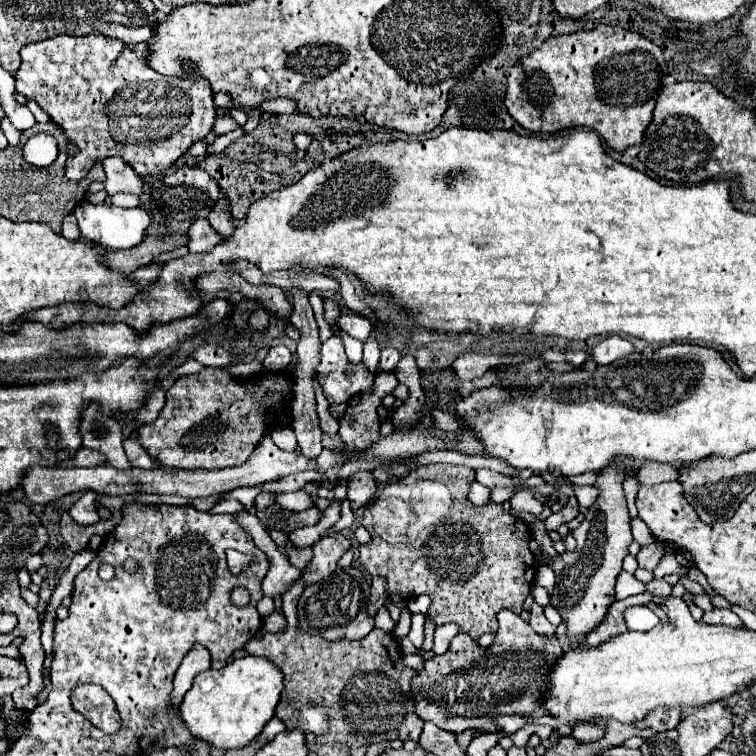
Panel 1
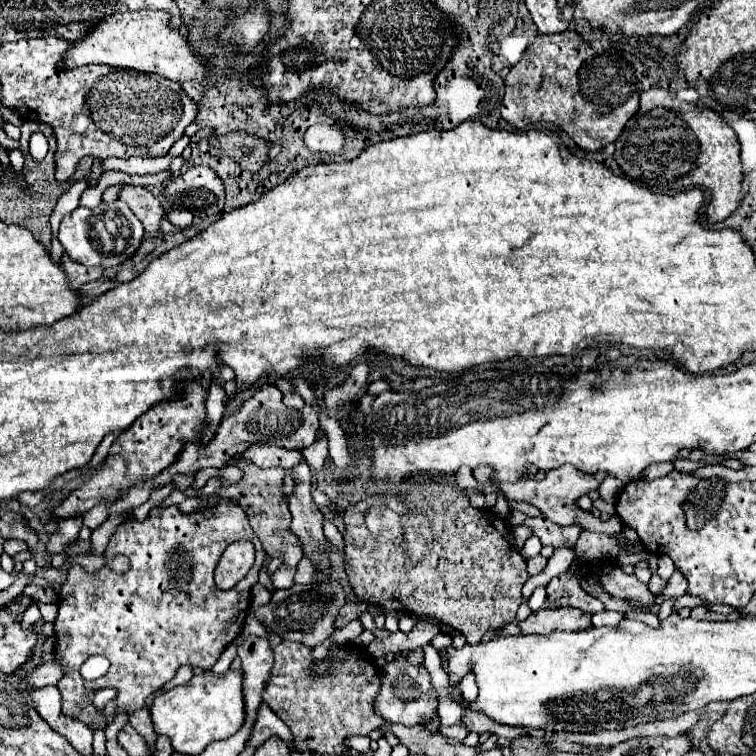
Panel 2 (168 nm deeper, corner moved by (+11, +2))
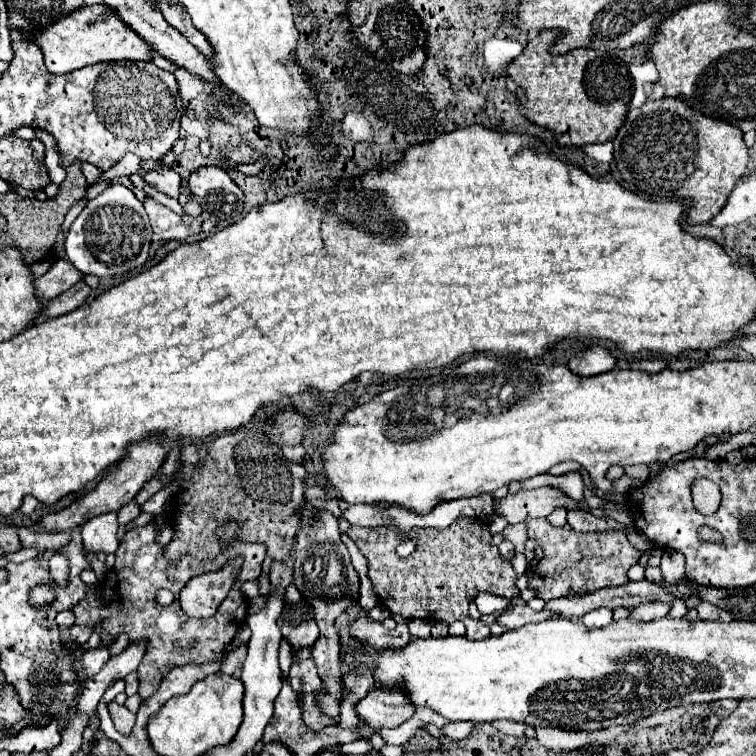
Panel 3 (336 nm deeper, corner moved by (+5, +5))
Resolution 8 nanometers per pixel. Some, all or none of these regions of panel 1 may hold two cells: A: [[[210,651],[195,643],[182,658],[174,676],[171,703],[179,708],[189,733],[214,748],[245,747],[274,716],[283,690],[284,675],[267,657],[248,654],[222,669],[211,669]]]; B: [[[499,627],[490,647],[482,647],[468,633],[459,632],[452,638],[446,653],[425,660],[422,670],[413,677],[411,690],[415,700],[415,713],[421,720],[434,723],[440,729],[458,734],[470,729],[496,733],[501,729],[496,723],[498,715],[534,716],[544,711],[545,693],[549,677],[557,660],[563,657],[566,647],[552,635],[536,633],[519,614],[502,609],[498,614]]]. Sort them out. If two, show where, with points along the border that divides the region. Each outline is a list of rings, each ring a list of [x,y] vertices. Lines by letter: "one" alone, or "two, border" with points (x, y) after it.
A: two, border (210, 669), (202, 670), (192, 680), (189, 689), (183, 695), (178, 705), (179, 707)
B: one

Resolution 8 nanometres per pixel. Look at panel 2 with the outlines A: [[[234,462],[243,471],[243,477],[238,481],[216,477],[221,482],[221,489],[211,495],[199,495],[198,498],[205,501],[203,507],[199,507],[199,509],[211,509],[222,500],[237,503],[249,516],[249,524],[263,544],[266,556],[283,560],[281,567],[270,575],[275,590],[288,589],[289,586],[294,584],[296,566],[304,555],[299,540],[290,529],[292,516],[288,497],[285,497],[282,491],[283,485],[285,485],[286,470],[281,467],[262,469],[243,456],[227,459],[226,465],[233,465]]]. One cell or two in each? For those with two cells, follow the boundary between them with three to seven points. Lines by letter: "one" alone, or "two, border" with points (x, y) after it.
A: one

